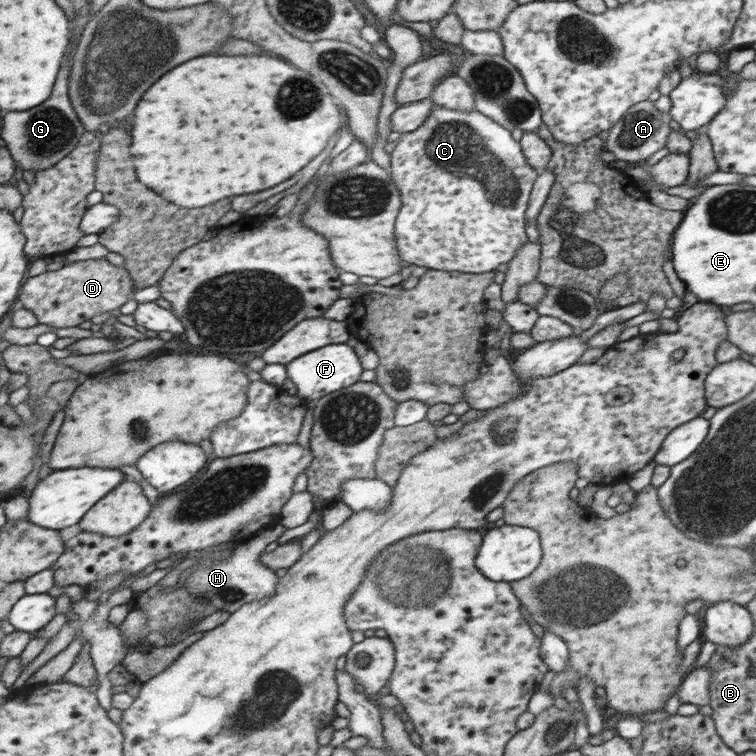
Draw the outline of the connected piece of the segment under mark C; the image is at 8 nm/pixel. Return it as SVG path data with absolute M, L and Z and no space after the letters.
M433 106L429 117L425 122L411 132L401 133L397 139L397 143L391 151L390 165L388 171L391 172L391 180L398 184L399 191L402 192L402 203L398 210L398 216L395 219L395 238L397 252L401 254L401 258L412 265L417 266L417 271L422 270L438 270L445 272L463 272L469 274L486 273L489 270L495 270L499 264L510 262L515 256L515 252L526 244L528 238L524 231L526 225L524 220L524 212L527 210L528 198L532 187L532 182L536 179L538 173L535 169L527 164L521 145L510 135L510 130L503 128L499 123L490 120L487 116L476 111L463 113L461 111L453 111L443 107Z

